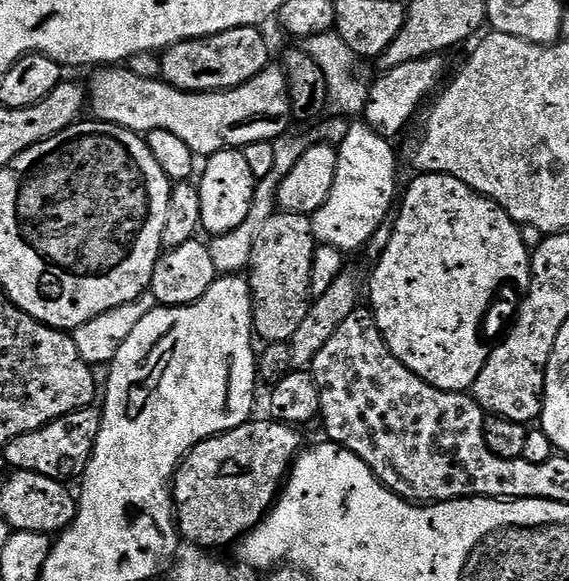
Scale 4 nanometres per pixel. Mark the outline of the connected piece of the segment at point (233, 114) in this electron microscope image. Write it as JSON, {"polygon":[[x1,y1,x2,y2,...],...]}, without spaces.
{"polygon":[[107,65,92,75,95,76,91,79,91,91,89,87,89,107,95,110,96,120,115,123,140,133,165,129,181,137,181,141,185,141,185,145,189,145,197,157,210,157,228,149,242,149,257,141,274,141,279,136,286,136,289,131,287,126,293,123,287,76,279,65,268,65,261,73,257,73,257,77,245,81,245,85,228,91,182,91,170,87,162,78,137,77,137,73,127,70,123,65]]}

